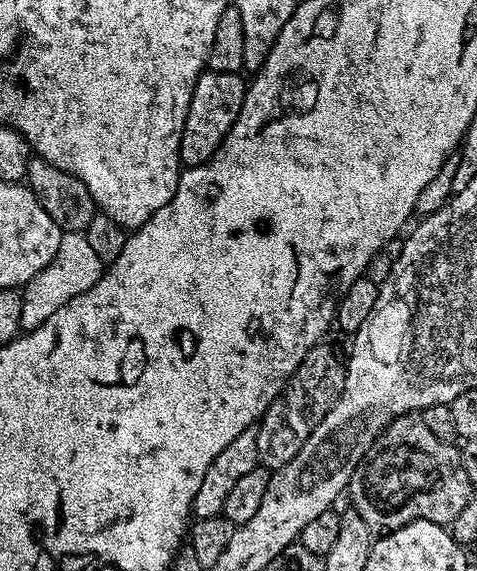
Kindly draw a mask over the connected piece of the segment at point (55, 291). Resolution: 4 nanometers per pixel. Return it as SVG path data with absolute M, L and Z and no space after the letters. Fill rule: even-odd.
M63 232L60 238L60 250L54 255L52 262L48 262L48 266L44 266L44 270L40 270L40 274L36 274L36 278L32 278L21 289L22 328L29 330L40 326L40 322L48 322L48 317L56 314L60 306L72 302L76 294L84 294L84 290L96 286L103 271L103 262L100 258L96 258L92 246L88 246L85 234Z

